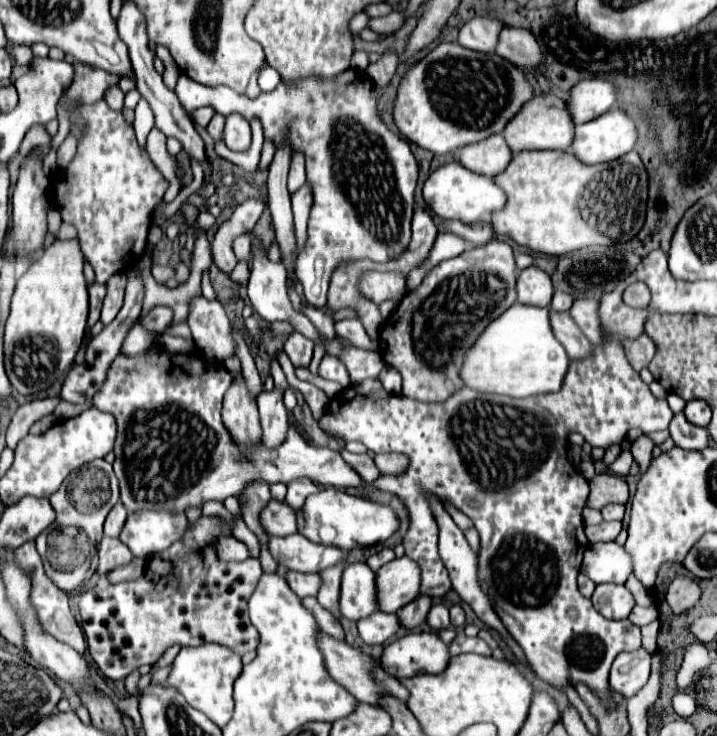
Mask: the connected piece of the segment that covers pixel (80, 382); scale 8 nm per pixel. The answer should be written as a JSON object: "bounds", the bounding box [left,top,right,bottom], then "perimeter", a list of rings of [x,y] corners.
{"bounds":[61,269,143,403],"perimeter":[[[133,269],[129,281],[127,281],[127,291],[125,291],[125,303],[121,307],[121,311],[117,313],[117,317],[103,327],[103,331],[99,335],[93,337],[93,341],[89,343],[87,347],[87,359],[85,363],[81,365],[75,365],[69,373],[67,373],[67,379],[63,383],[63,389],[61,389],[61,399],[69,401],[69,403],[81,403],[81,401],[93,401],[97,389],[101,389],[101,385],[105,383],[105,377],[107,377],[107,371],[109,371],[109,365],[115,361],[115,357],[121,353],[121,347],[123,347],[123,341],[127,339],[131,327],[137,323],[137,317],[141,313],[141,301],[143,301],[143,285],[141,285],[141,279],[137,277],[137,271]]]}

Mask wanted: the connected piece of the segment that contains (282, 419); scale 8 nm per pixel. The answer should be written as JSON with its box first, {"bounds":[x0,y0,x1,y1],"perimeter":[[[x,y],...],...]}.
{"bounds":[259,389,289,447],"perimeter":[[[273,389],[273,391],[261,391],[259,399],[259,415],[261,415],[261,427],[263,427],[263,441],[265,445],[277,447],[287,433],[289,425],[289,415],[283,405],[283,389]]]}

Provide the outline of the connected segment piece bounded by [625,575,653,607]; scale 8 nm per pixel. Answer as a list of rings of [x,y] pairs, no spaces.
[[[629,577],[627,579],[627,583],[625,583],[625,587],[633,593],[633,597],[635,597],[635,601],[637,601],[637,605],[643,605],[643,607],[651,607],[653,605],[653,601],[651,601],[651,595],[649,595],[649,591],[641,585],[641,581],[637,581],[637,577]]]

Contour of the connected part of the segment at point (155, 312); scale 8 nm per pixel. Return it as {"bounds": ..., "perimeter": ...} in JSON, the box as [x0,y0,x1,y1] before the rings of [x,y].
{"bounds":[143,307,173,333],"perimeter":[[[153,307],[147,315],[143,325],[151,331],[151,333],[163,333],[165,327],[173,321],[173,311],[169,307]]]}

